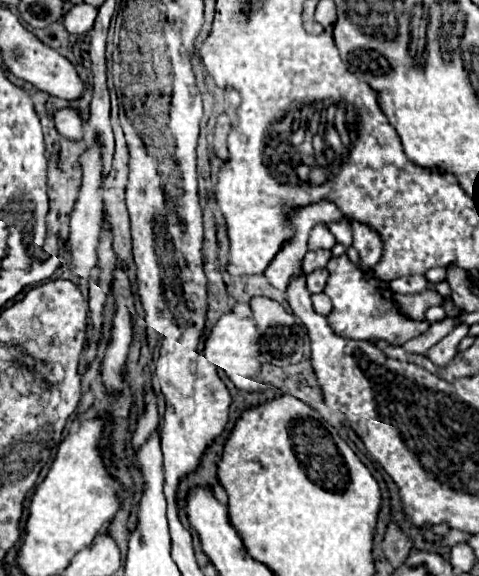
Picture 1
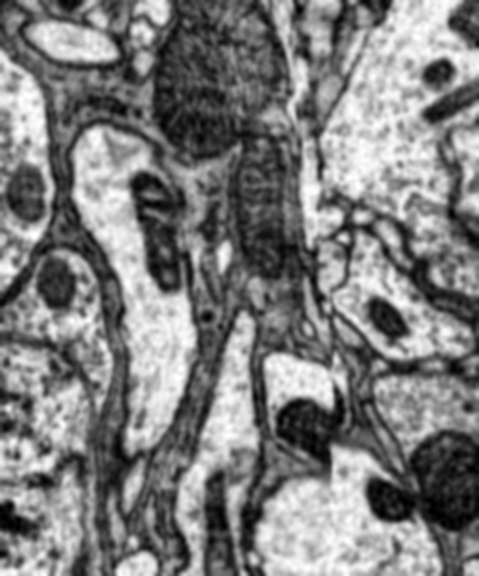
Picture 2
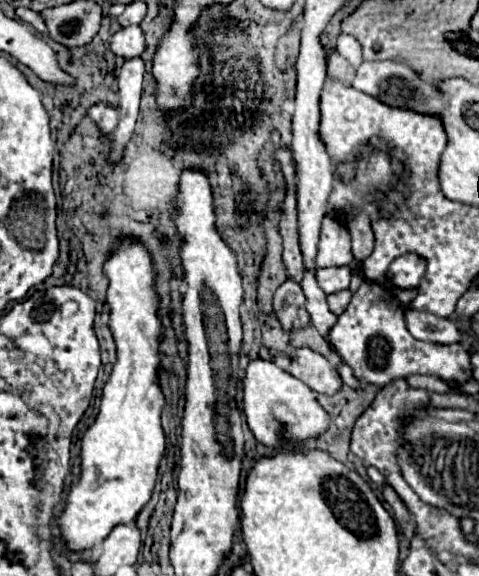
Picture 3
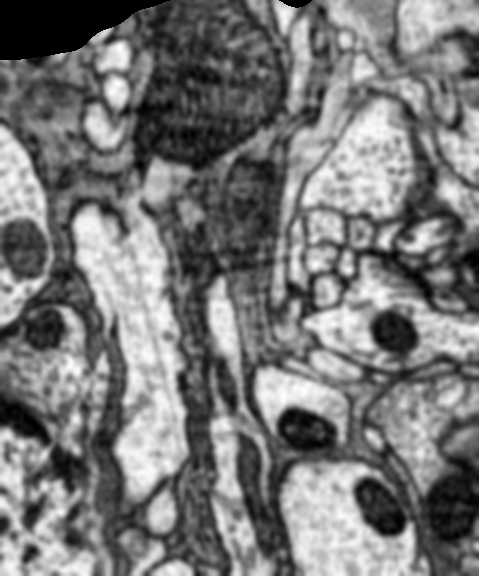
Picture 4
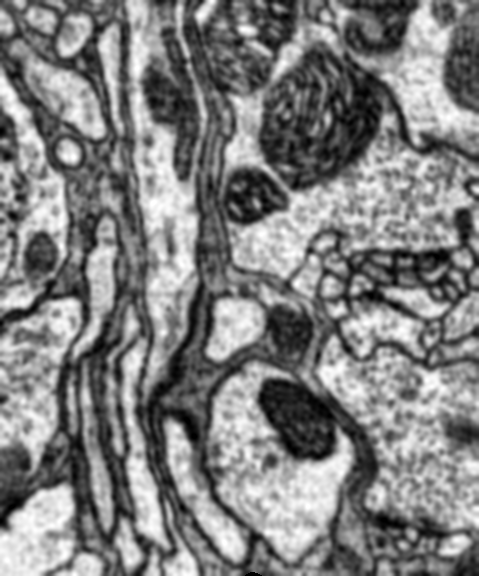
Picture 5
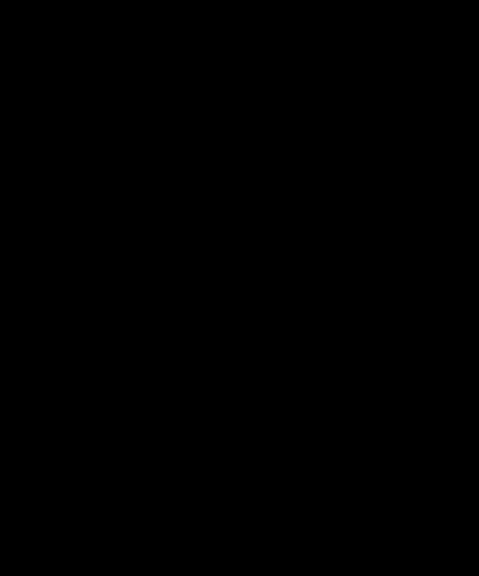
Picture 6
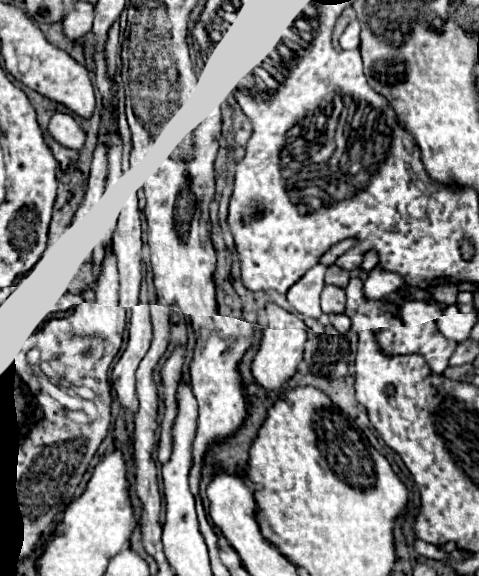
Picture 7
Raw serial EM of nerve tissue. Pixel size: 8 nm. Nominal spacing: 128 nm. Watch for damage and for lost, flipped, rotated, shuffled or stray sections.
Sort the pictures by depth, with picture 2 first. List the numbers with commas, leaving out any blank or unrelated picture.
2, 4, 3, 1, 7, 5

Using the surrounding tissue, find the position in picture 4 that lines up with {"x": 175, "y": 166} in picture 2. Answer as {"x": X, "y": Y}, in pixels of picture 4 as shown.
{"x": 167, "y": 182}

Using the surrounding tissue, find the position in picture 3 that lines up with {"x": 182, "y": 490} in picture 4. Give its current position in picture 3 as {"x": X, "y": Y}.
{"x": 152, "y": 504}

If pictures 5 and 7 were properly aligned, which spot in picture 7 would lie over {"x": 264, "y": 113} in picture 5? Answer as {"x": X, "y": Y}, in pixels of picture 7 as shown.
{"x": 278, "y": 132}

